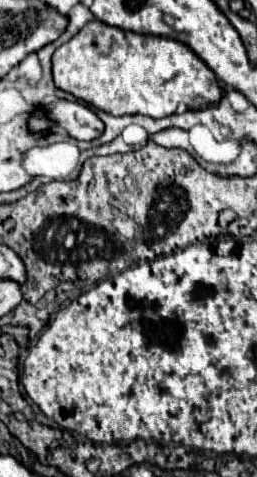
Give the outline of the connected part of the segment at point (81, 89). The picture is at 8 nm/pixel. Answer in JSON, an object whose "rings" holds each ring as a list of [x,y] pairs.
{"rings":[[[99,20],[85,24],[53,54],[55,86],[113,116],[143,114],[165,118],[183,104],[187,110],[205,110],[221,102],[225,90],[215,72],[183,42],[165,36],[125,32]]]}

